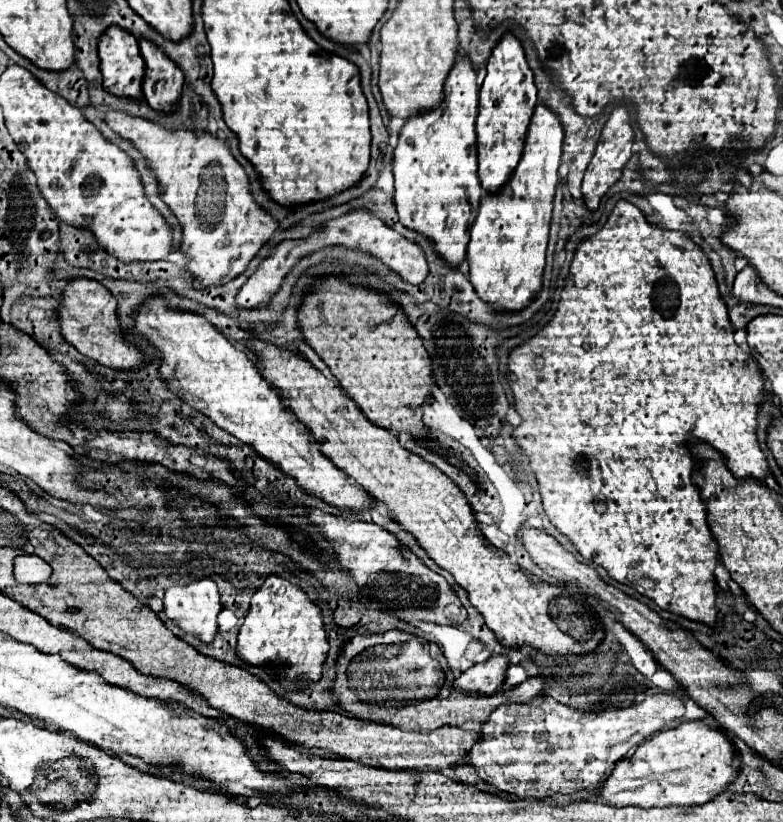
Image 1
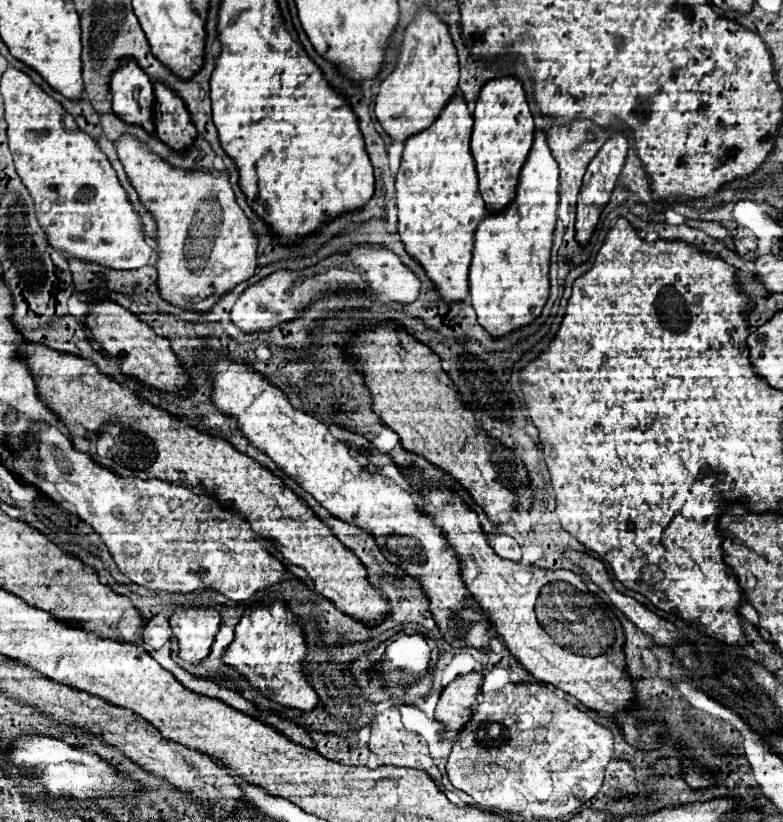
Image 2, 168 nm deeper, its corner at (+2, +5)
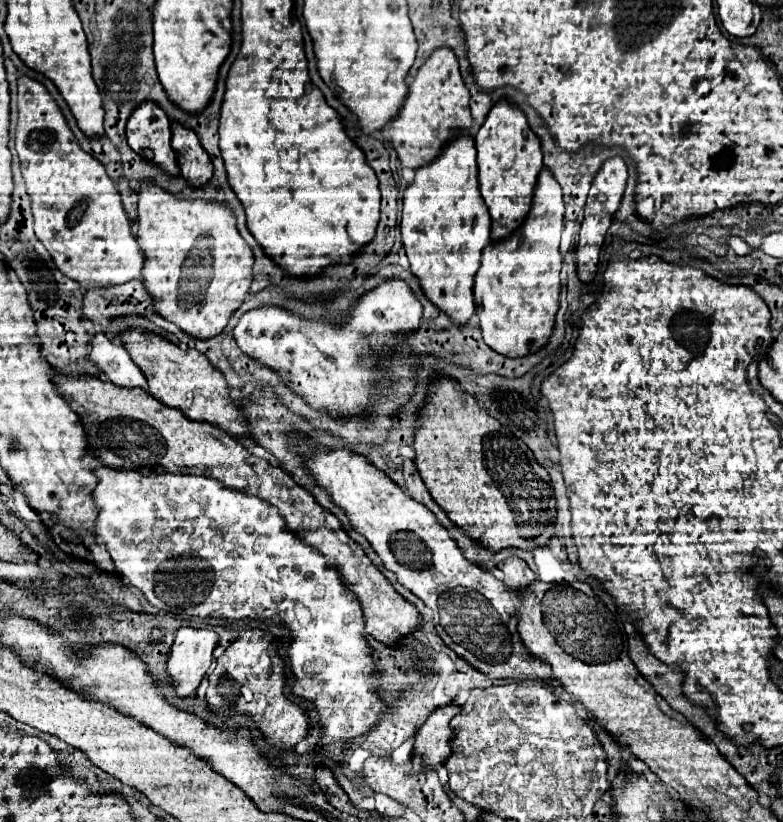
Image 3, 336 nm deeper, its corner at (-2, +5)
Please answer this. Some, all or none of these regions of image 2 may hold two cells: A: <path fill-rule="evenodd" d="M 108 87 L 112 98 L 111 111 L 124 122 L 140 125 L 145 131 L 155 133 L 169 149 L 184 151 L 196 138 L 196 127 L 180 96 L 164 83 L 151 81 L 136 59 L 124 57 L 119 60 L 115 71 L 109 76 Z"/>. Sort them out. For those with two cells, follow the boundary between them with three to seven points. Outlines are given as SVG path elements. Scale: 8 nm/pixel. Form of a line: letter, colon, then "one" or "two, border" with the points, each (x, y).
A: two, border (152, 81), (154, 99), (152, 120), (155, 132)

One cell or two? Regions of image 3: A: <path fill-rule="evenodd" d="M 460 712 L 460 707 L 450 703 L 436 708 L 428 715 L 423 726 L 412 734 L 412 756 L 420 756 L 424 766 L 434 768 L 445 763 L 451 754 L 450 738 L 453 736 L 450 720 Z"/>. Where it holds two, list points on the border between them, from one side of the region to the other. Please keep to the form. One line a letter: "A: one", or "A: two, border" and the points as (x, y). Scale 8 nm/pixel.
A: one

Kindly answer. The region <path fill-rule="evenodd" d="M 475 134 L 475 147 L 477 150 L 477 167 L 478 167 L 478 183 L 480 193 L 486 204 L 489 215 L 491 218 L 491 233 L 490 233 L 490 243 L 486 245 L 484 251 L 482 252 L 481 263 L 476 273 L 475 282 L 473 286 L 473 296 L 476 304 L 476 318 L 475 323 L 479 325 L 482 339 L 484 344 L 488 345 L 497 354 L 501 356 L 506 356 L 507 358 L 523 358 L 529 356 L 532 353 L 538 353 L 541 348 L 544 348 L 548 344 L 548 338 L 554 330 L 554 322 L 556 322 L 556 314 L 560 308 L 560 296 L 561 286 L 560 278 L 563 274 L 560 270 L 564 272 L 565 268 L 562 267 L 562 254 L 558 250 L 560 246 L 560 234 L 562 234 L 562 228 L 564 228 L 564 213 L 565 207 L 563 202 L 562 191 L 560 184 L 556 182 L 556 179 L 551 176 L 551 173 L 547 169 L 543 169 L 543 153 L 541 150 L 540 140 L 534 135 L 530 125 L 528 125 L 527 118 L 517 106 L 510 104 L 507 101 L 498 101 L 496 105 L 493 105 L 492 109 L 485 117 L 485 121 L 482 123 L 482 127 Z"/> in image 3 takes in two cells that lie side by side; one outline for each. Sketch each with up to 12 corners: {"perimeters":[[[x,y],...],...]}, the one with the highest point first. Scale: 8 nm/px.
{"perimeters":[[[493,105],[474,139],[490,241],[528,216],[543,170],[525,114]],[[543,169],[509,238],[484,248],[473,296],[484,344],[548,344],[560,308],[560,184]]]}

